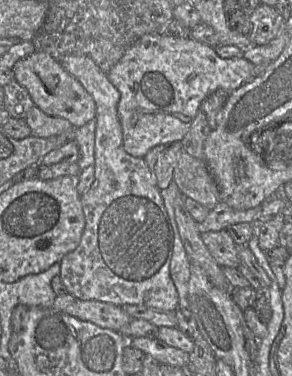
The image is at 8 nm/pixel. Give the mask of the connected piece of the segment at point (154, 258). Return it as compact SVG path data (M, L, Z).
M69 55L60 63L84 86L96 106L95 179L89 190L81 195L86 224L78 247L60 261L60 278L67 293L81 300L99 300L120 307L127 304L144 305L155 310L175 312L179 306L179 297L170 276L174 246L172 226L161 190L146 161L128 154L124 149L122 126L117 112L120 93L108 75L90 57Z

